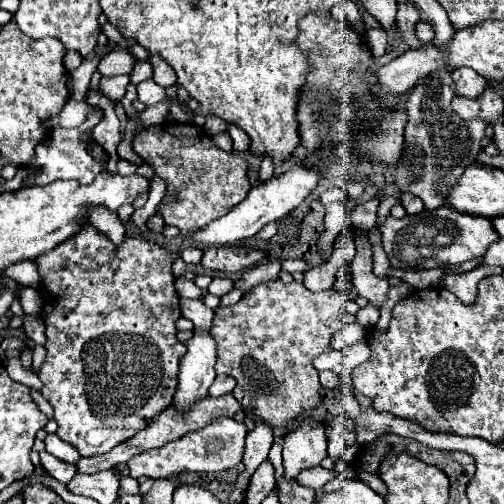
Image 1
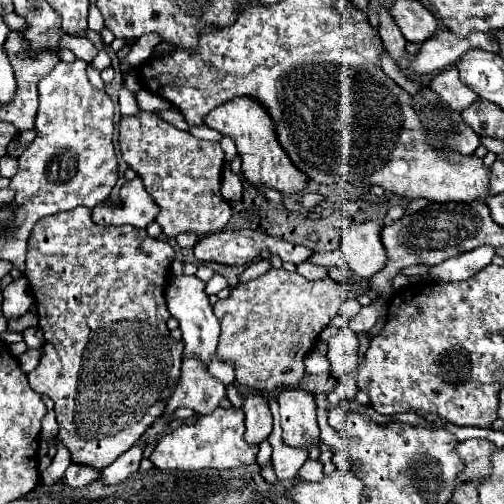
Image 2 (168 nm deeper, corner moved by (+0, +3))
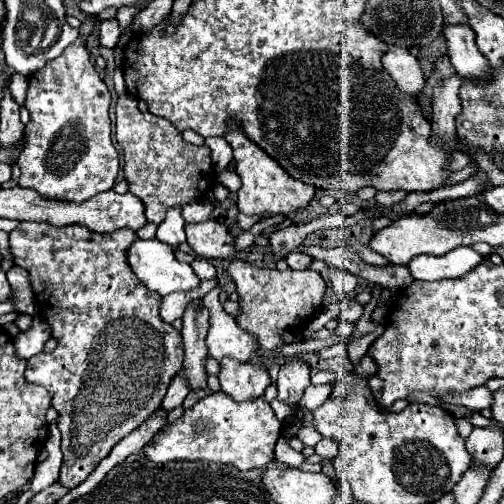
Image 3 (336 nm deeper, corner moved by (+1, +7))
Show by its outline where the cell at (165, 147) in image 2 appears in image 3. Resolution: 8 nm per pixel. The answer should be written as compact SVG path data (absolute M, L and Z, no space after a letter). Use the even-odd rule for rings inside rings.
M122 94L116 102L116 140L124 152L124 176L128 182L128 190L138 196L144 202L146 208L146 218L152 224L160 224L164 220L164 214L168 208L180 204L182 208L188 202L194 202L202 198L214 182L214 168L212 168L212 158L208 152L208 146L192 146L186 144L180 136L180 132L172 130L172 124L168 124L164 118L152 116L150 112L140 112L136 106L136 100L128 94Z

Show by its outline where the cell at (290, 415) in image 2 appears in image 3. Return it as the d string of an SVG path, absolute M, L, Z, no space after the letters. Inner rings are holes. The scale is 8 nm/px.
M300 358L284 362L280 366L276 384L278 384L278 400L288 402L292 408L298 408L304 388L310 386L310 366Z

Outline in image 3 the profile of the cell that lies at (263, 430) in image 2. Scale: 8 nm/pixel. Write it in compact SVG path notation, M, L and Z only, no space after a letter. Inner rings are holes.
M232 358L220 360L218 372L222 392L230 394L236 400L250 400L264 394L264 388L270 382L270 374L264 366L254 366L248 362L238 362Z

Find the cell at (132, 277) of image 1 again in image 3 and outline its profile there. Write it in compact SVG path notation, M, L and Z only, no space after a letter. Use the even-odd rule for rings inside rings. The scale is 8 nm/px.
M20 222L20 226L10 232L10 250L14 264L22 266L28 272L38 308L46 308L42 310L42 316L50 324L52 336L58 342L56 350L40 352L28 358L26 380L40 384L54 394L52 406L60 414L58 430L62 432L64 452L58 482L68 490L84 482L88 474L98 466L98 462L110 454L114 444L118 444L160 408L172 376L182 366L182 336L172 328L172 324L162 322L158 314L162 298L140 284L140 280L136 280L136 274L128 268L126 250L134 240L136 232L120 230L112 234L94 234L78 224L52 228L50 224L40 222ZM128 350L136 360L130 362L132 368L128 368L128 372L126 368L118 370L122 362L118 358L126 356Z

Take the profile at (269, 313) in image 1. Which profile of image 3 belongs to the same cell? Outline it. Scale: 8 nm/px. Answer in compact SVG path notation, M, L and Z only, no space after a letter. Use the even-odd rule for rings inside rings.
M234 260L228 266L228 274L236 282L240 294L238 304L242 308L242 314L236 320L244 330L248 330L258 338L262 358L280 358L274 352L284 344L280 334L284 330L300 330L308 322L308 318L312 320L312 316L316 316L318 310L322 310L326 282L318 272L290 270L290 268L284 272L264 270L242 260Z

